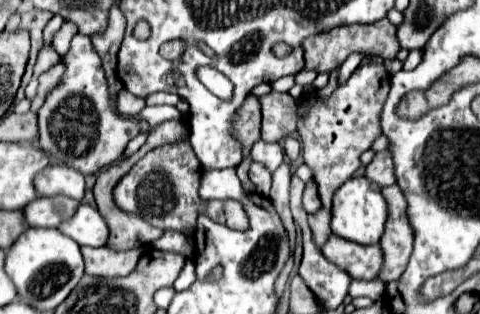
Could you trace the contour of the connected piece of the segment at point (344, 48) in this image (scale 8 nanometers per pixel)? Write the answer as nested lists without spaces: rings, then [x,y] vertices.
[[[387,17],[367,24],[367,26],[337,26],[325,34],[317,34],[309,40],[303,42],[305,46],[305,70],[317,70],[317,72],[331,72],[335,66],[345,62],[345,58],[355,52],[355,50],[365,50],[371,56],[383,56],[383,58],[395,58],[397,52],[401,50],[396,36],[397,27],[388,20]]]

